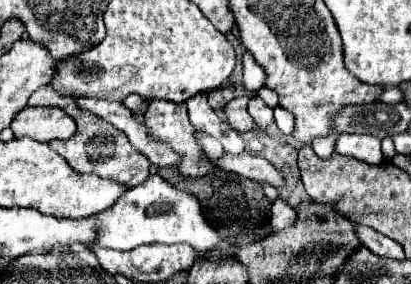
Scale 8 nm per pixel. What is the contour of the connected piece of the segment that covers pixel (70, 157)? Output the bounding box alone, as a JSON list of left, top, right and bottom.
[29,86,149,188]

